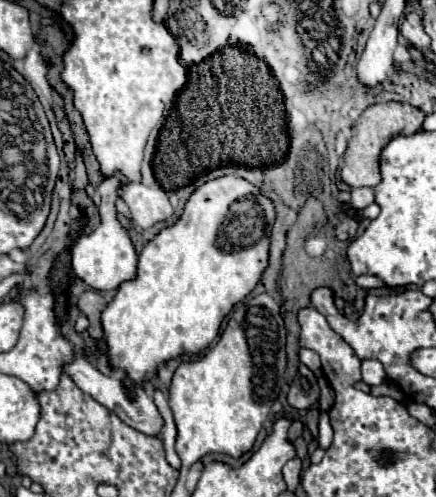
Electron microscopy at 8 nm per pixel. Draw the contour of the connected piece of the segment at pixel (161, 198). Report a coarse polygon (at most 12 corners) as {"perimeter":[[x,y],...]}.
{"perimeter":[[132,182],[122,190],[142,230],[174,214],[160,184]]}

